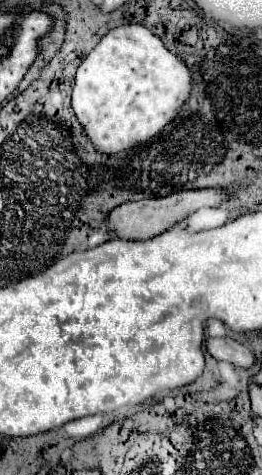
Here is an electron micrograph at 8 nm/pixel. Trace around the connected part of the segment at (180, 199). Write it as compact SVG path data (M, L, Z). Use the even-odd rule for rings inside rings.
M177 192L175 196L167 196L167 198L147 198L147 200L139 200L139 202L121 204L111 210L111 214L107 216L105 222L109 224L111 234L117 238L147 240L147 238L153 238L153 236L173 228L179 220L187 218L195 210L199 210L203 206L219 206L223 200L227 200L225 192Z

